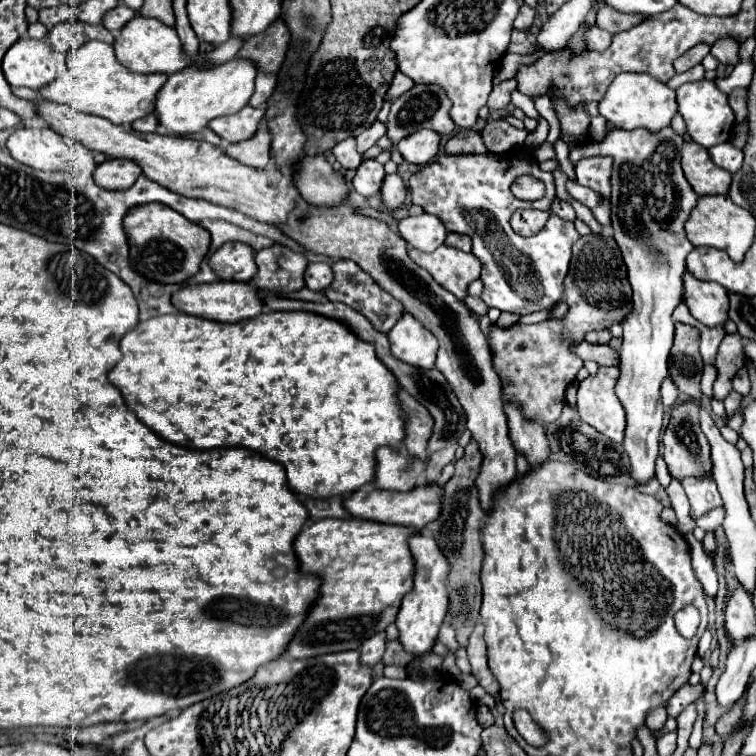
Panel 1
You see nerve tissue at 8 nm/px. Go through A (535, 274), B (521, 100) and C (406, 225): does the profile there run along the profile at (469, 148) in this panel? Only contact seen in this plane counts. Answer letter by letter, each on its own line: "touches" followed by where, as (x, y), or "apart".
A: touches (466, 154)
B: apart
C: apart

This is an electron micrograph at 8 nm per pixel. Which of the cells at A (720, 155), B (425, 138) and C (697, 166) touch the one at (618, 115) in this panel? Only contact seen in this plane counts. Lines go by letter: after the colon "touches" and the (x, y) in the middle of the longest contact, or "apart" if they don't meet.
A: apart
B: apart
C: apart

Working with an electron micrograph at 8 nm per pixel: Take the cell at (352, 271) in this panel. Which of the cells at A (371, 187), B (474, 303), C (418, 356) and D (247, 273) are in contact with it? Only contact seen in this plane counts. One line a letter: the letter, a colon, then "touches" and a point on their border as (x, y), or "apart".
A: apart
B: apart
C: touches (396, 323)
D: apart

